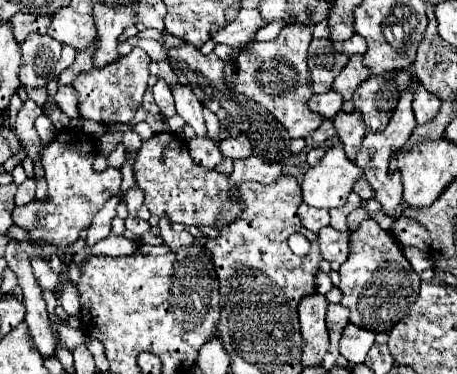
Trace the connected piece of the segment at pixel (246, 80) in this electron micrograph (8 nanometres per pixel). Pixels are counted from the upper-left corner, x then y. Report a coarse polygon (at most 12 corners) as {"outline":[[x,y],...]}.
{"outline":[[285,25],[251,43],[235,91],[267,107],[291,137],[323,121],[307,47],[314,25]]}

